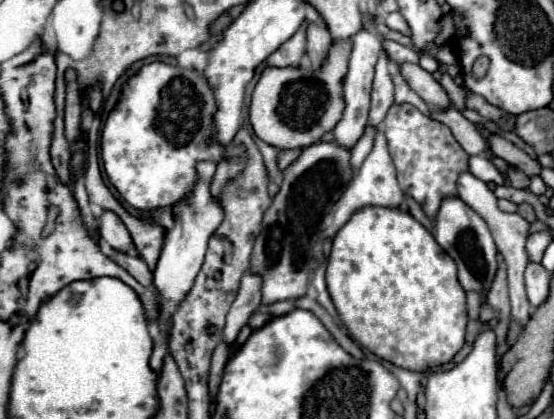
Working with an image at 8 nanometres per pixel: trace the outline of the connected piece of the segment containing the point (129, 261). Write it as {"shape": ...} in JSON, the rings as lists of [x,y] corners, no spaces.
{"shape":[[[113,252],[111,260],[115,264],[119,264],[121,268],[125,268],[145,288],[151,288],[153,286],[153,274],[149,272],[149,268],[145,266],[145,262],[139,256],[131,256],[127,252]]]}

